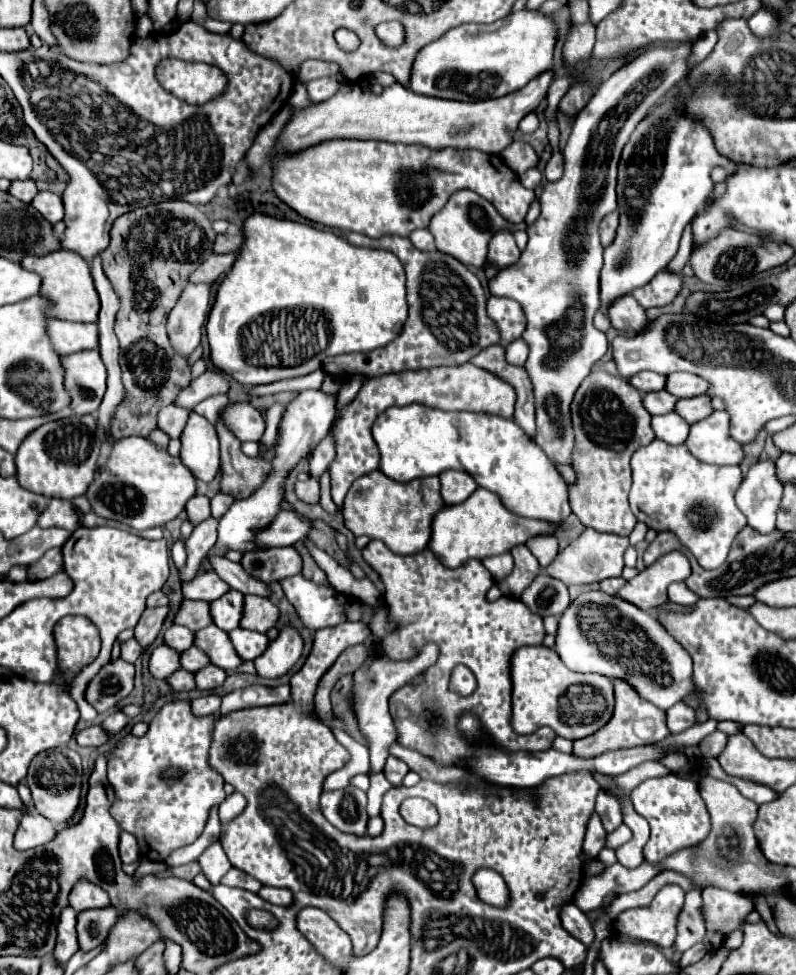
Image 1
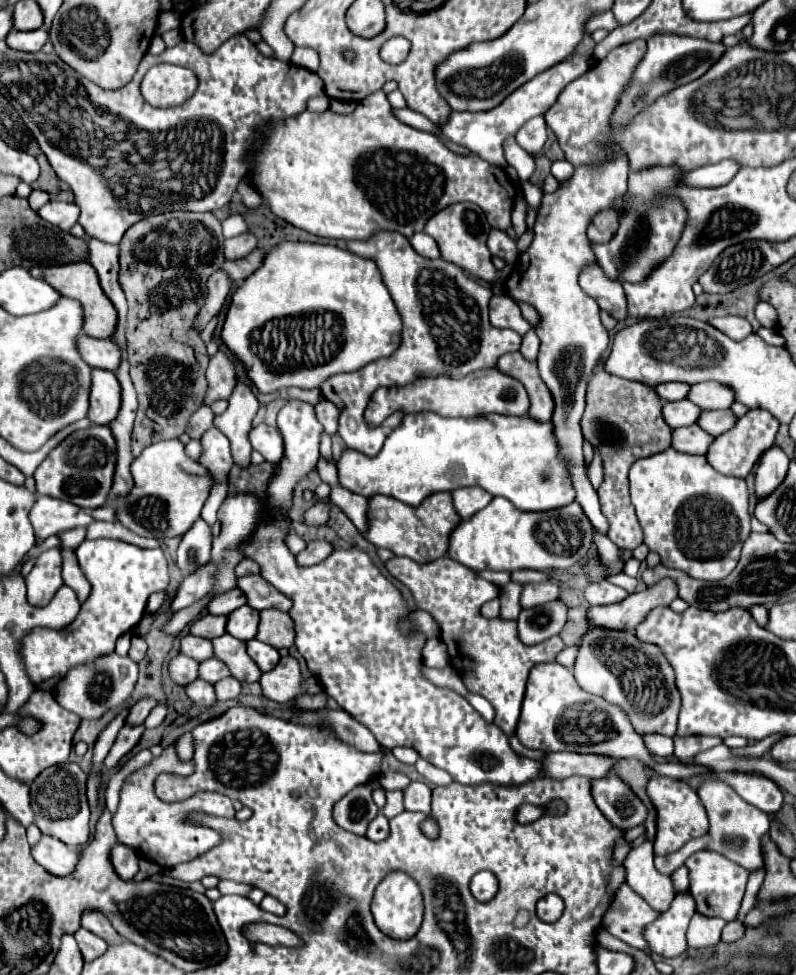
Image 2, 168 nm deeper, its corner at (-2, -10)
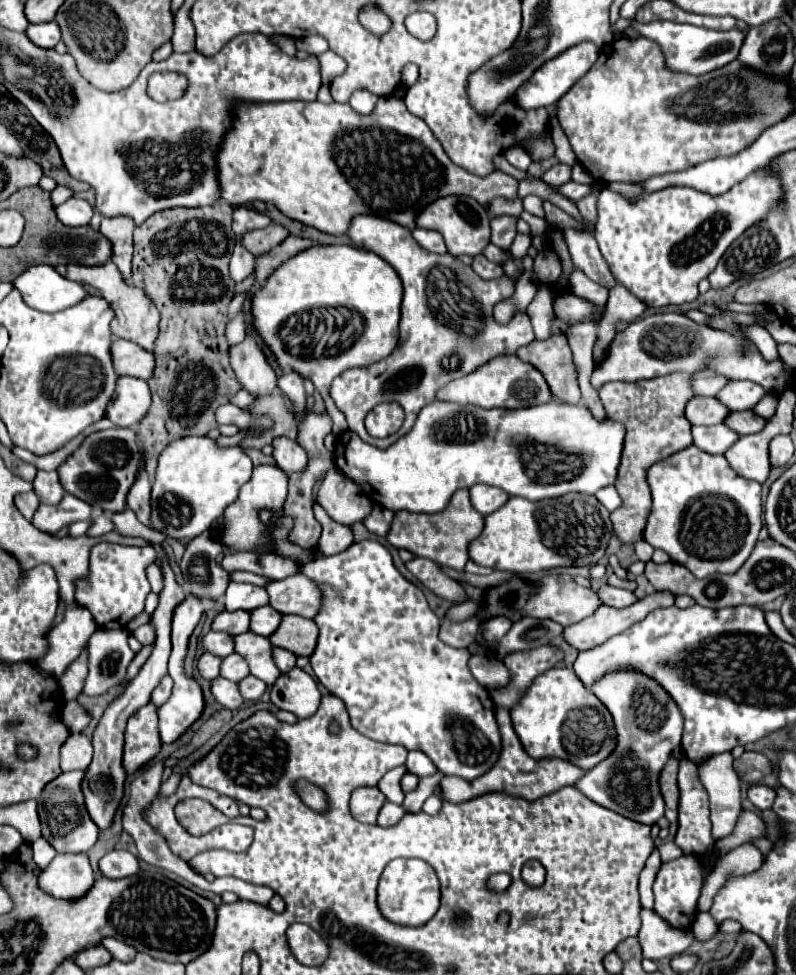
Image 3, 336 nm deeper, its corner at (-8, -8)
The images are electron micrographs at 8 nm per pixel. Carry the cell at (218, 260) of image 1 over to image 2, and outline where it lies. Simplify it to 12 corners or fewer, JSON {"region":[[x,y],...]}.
{"region":[[266,249],[222,265],[234,283],[250,277],[266,255]]}

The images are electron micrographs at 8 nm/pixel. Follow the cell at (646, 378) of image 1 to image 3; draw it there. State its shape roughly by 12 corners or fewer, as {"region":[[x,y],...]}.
{"region":[[712,371],[694,373],[690,385],[694,395],[714,397],[726,377]]}

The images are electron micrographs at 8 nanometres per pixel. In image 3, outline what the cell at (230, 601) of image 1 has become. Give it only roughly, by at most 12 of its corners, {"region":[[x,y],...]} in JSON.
{"region":[[270,605],[250,611],[250,631],[268,637],[282,615]]}

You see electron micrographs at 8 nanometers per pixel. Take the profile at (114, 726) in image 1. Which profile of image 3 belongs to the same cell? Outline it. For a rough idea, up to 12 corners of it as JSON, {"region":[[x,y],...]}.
{"region":[[166,675],[154,689],[150,703],[164,705],[172,693],[172,679]]}

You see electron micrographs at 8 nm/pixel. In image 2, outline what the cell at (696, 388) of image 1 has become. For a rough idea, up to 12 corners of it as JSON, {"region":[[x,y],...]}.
{"region":[[716,381],[692,385],[702,409],[730,409],[734,391]]}

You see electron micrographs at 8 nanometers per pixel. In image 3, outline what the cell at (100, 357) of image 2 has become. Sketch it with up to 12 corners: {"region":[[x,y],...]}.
{"region":[[114,339],[114,373],[152,375],[154,357],[140,345]]}

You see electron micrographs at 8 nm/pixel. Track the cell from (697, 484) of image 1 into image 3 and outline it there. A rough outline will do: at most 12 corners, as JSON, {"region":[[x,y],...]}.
{"region":[[694,445],[646,473],[648,541],[698,579],[736,573],[760,483]]}

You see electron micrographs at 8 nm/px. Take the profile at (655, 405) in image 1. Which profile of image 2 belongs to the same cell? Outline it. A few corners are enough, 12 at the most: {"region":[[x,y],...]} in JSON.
{"region":[[690,399],[668,401],[664,419],[672,429],[694,425],[702,409]]}

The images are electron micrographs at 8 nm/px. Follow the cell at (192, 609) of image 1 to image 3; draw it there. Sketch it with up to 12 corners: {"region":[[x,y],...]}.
{"region":[[222,611],[212,621],[214,631],[246,633],[250,613]]}

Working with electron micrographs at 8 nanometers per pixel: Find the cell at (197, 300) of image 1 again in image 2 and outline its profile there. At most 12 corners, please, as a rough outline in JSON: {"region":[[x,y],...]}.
{"region":[[218,271],[208,279],[208,299],[196,317],[204,329],[220,313],[230,289],[228,273]]}

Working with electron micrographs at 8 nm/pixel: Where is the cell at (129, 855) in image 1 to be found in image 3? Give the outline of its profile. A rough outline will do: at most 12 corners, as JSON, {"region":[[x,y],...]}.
{"region":[[114,849],[100,859],[100,873],[110,879],[140,871],[138,857]]}

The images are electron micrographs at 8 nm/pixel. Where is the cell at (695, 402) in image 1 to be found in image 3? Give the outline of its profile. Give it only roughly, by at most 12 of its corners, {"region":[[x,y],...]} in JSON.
{"region":[[732,411],[724,425],[738,435],[758,433],[764,427],[754,411]]}

